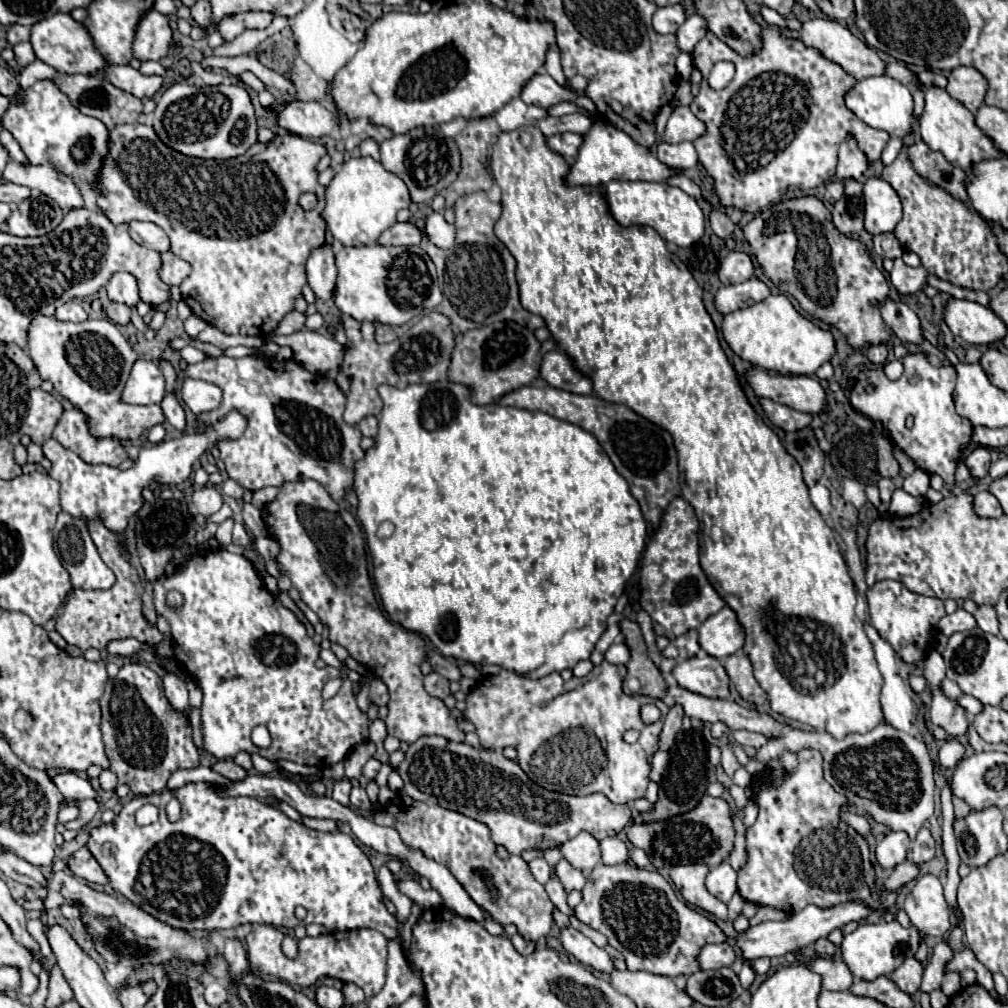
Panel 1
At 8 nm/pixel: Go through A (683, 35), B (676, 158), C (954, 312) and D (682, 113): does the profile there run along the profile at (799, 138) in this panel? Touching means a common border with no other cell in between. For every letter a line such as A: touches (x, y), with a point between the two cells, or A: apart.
A: touches (698, 40)
B: touches (696, 153)
C: apart
D: touches (698, 119)

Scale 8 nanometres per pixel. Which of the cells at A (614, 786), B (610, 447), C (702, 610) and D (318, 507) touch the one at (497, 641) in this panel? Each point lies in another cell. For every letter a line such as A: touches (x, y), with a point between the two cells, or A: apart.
A: touches (529, 676)
B: touches (598, 443)
C: touches (643, 551)
D: touches (375, 590)

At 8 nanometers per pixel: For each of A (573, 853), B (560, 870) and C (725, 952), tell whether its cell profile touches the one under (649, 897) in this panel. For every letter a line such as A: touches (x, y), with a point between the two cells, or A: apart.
A: touches (594, 868)
B: touches (586, 883)
C: touches (700, 950)

